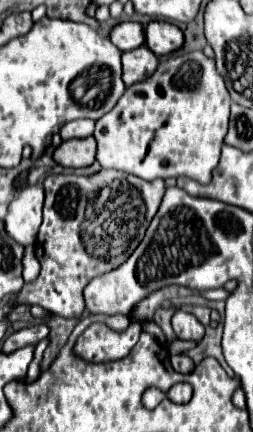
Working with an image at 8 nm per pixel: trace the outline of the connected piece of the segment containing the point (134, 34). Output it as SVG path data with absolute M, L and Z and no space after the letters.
M120 22L112 28L110 40L116 48L124 50L134 50L144 44L144 28L138 22Z

